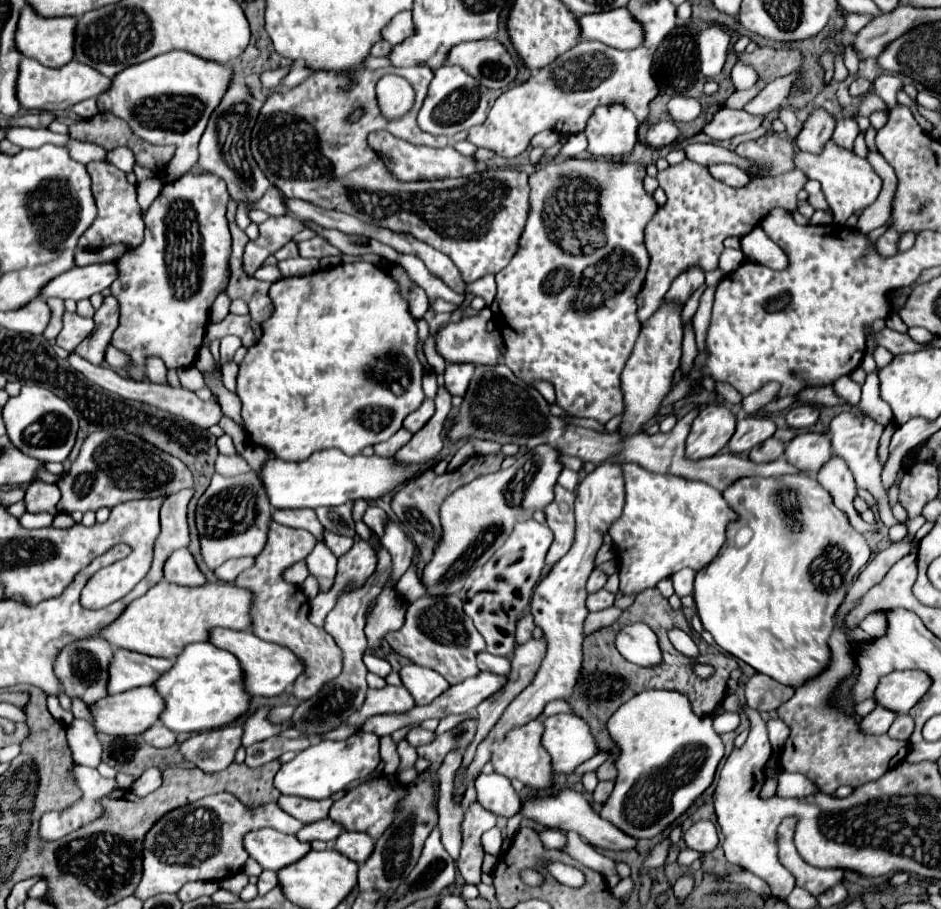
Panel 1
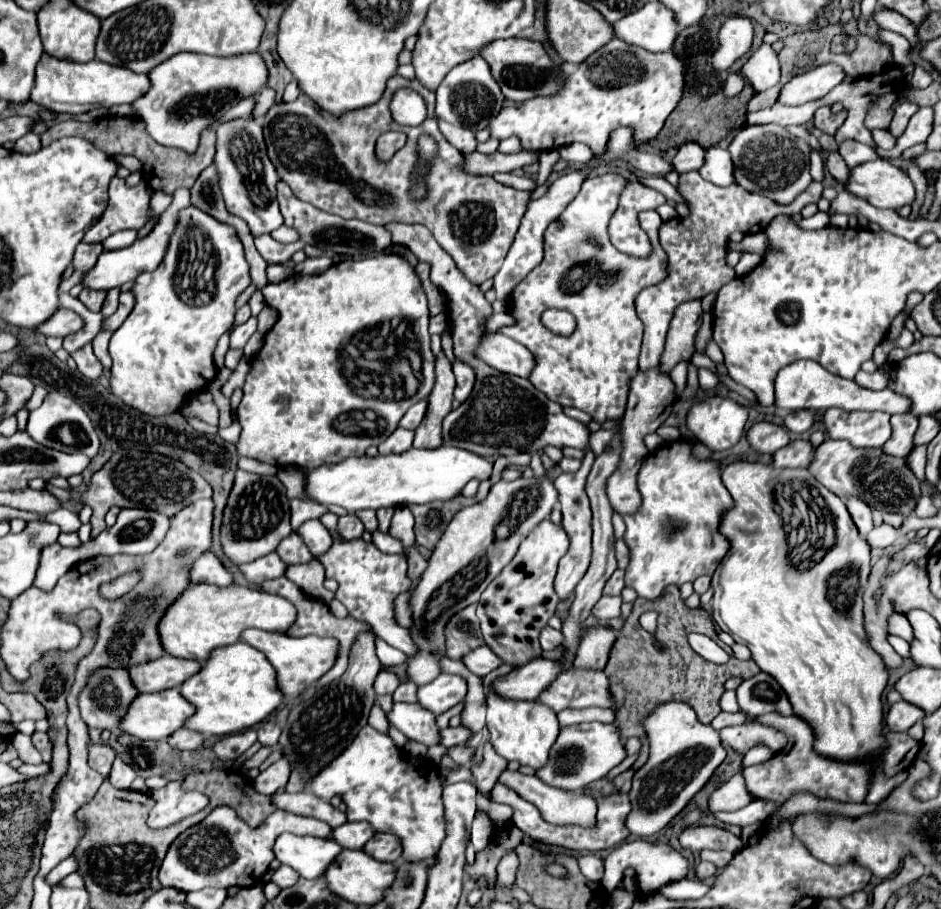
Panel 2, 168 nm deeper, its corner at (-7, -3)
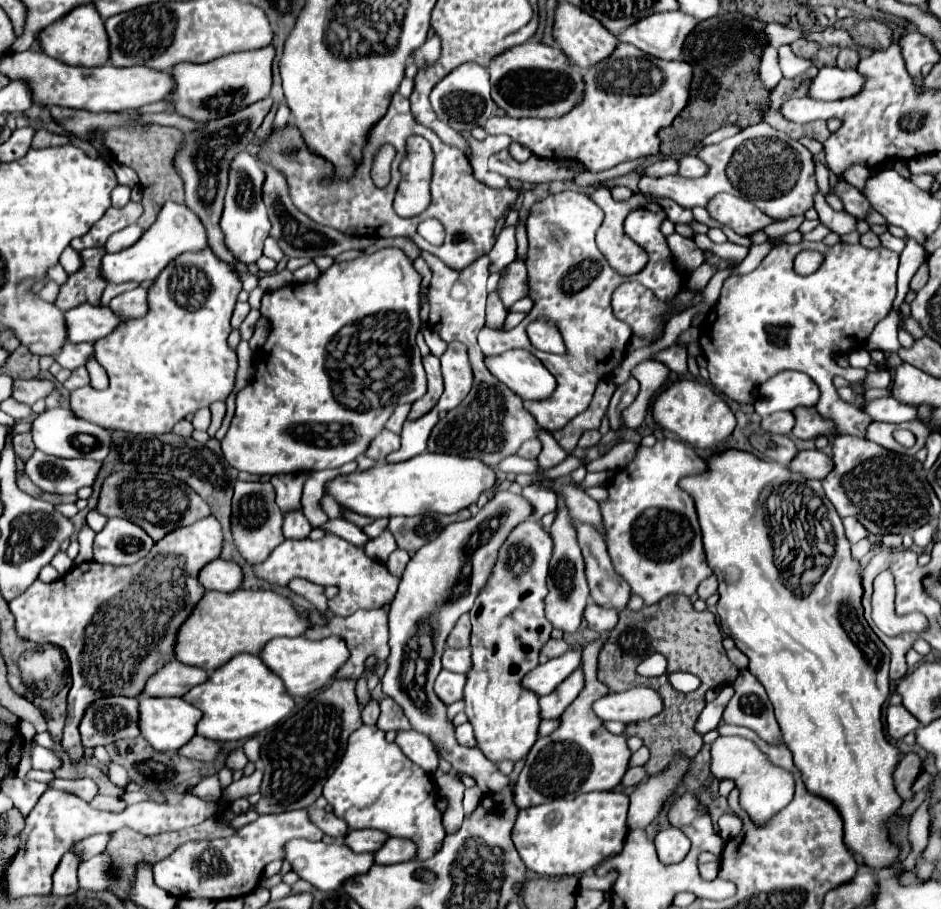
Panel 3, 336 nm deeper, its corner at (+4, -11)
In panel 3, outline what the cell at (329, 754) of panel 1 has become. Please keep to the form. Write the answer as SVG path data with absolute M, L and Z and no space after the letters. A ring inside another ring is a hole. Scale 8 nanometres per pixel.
M361 726L351 734L347 752L327 780L322 796L333 812L343 818L351 830L375 828L391 836L409 838L419 844L419 858L431 858L445 836L441 812L437 810L437 788L423 768L407 760L395 742L385 740L385 732L377 726Z

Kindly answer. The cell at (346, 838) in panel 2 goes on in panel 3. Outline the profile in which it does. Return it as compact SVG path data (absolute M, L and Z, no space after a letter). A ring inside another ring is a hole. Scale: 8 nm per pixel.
M351 830L343 842L351 846L353 852L377 852L387 840L389 834L381 830Z

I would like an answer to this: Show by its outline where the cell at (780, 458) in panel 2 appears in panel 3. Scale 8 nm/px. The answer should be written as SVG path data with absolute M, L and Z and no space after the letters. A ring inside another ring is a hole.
M803 450L789 466L793 472L801 472L805 478L823 480L833 470L833 458L821 450Z

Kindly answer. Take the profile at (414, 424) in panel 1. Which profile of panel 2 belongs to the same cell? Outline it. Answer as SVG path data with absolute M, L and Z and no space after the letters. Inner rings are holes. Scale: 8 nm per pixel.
M420 400L418 404L414 404L406 414L404 418L400 420L400 426L402 428L408 428L408 430L416 430L422 422L422 418L426 416L426 410L428 410L428 402L426 400Z

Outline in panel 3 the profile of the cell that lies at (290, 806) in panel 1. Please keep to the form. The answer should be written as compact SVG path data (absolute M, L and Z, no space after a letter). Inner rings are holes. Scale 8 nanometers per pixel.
M309 808L309 816L311 816L311 822L315 822L325 834L341 840L347 836L349 832L349 826L345 820L337 818L333 812L325 812L325 810L319 810L319 808Z

